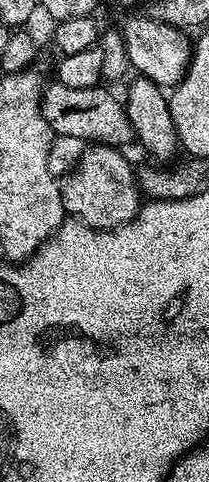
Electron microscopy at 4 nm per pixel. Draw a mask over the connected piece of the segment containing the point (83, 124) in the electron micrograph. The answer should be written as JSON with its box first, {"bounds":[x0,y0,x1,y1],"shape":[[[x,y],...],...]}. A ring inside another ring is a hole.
{"bounds":[42,82,134,146],"shape":[[[57,82],[47,83],[42,90],[42,117],[44,122],[48,122],[51,133],[54,136],[67,136],[76,138],[83,142],[93,142],[98,146],[123,146],[122,144],[131,143],[134,140],[134,131],[128,122],[128,114],[123,101],[118,100],[110,92],[105,92],[105,87],[85,88],[76,90],[72,86],[64,86]]]}

